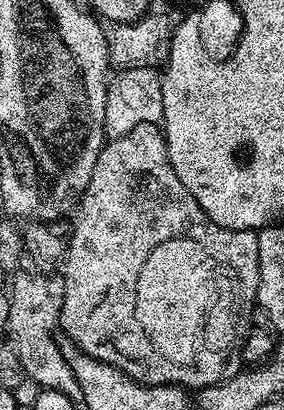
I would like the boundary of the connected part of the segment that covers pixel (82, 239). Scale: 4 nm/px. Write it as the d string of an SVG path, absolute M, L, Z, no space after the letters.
M144 123L143 125L135 125L135 129L131 129L131 133L119 135L110 138L105 146L101 148L99 157L95 161L95 169L91 173L91 181L87 185L84 195L79 200L79 206L76 208L77 224L71 227L69 237L69 250L63 256L63 264L65 263L65 272L63 278L65 280L65 292L63 293L63 305L61 306L61 328L67 333L67 337L71 337L71 341L76 343L79 349L83 349L83 353L87 353L91 357L95 357L104 363L110 363L112 367L117 367L127 377L131 377L136 383L144 383L146 387L183 387L186 389L200 389L202 387L210 387L216 383L227 381L231 377L235 377L242 371L243 363L241 363L241 350L245 347L245 338L249 335L249 326L253 323L253 311L255 315L255 304L257 302L257 286L259 285L259 241L257 240L257 231L236 231L235 229L227 229L215 225L215 221L211 221L211 217L207 217L207 213L203 213L203 209L199 205L199 201L195 201L195 197L191 197L191 193L187 189L187 185L183 185L183 181L179 181L179 177L175 177L175 169L171 169L171 161L167 153L167 145L165 144L165 136L162 128L156 123Z

